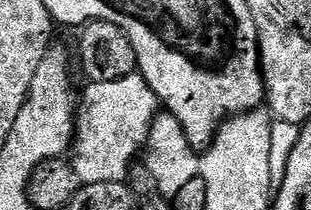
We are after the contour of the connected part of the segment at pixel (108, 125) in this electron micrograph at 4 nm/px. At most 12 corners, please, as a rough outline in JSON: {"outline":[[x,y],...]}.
{"outline":[[136,72],[78,99],[69,161],[83,186],[122,182],[157,99]]}

